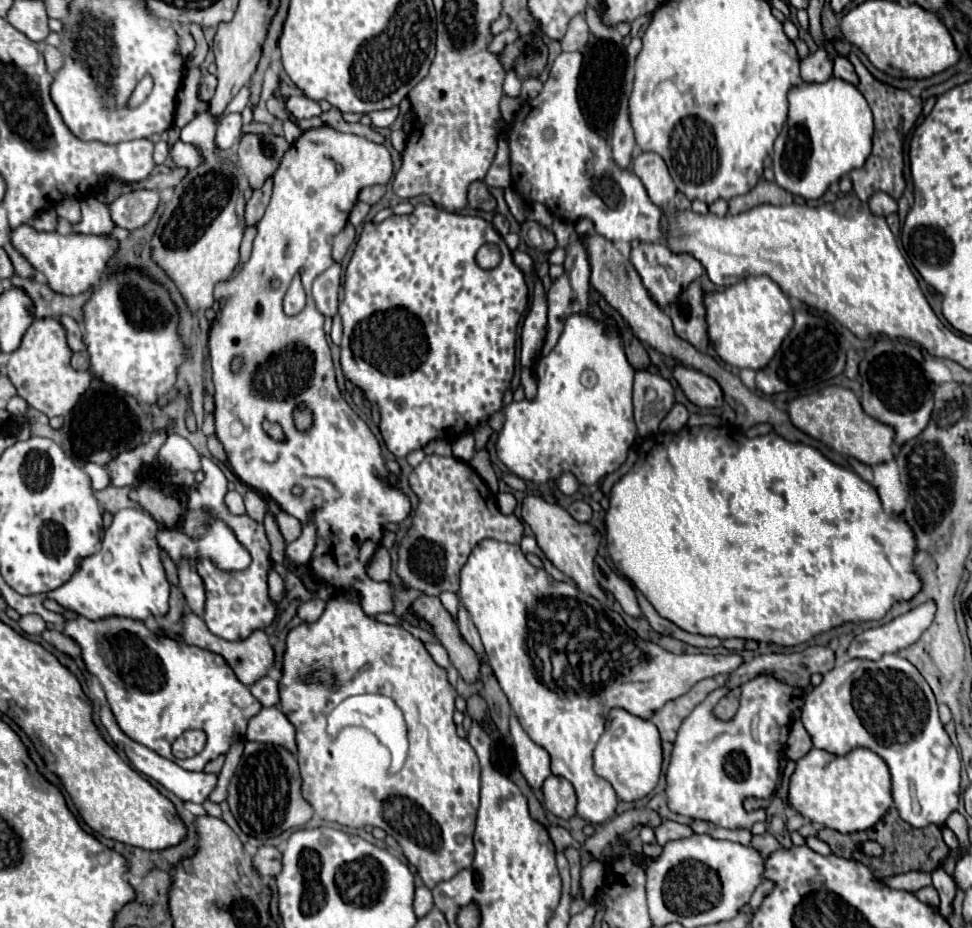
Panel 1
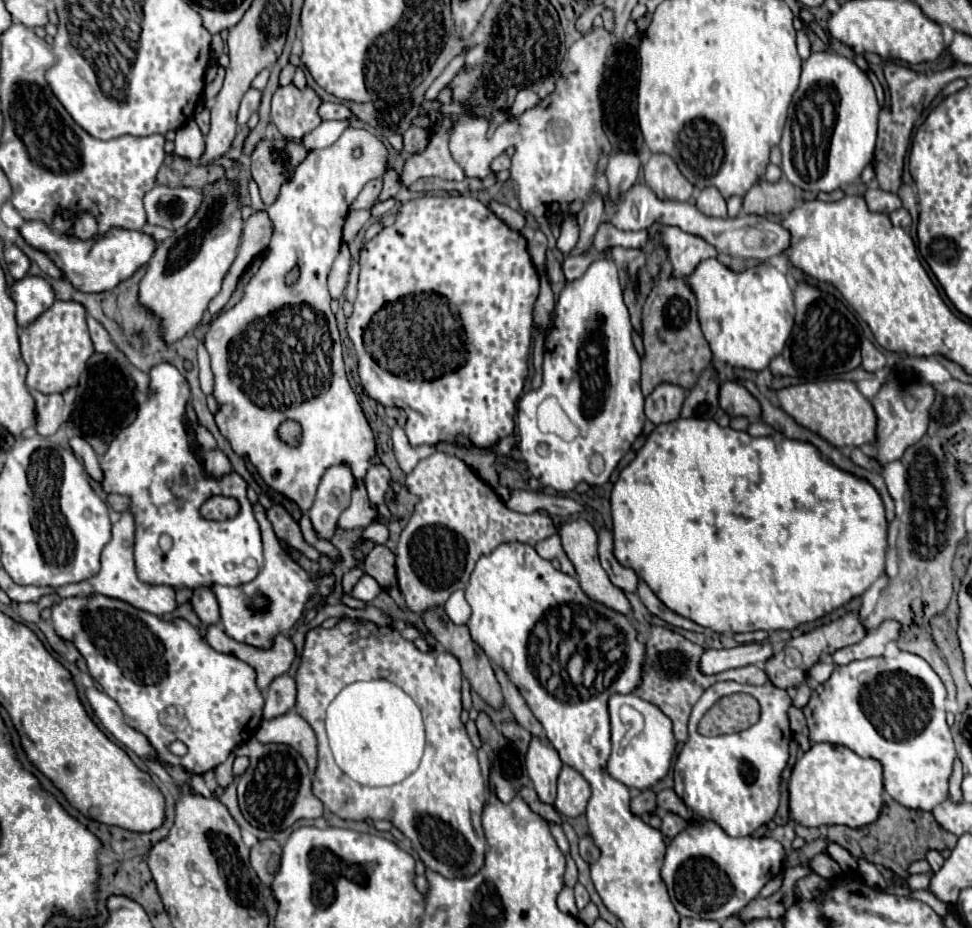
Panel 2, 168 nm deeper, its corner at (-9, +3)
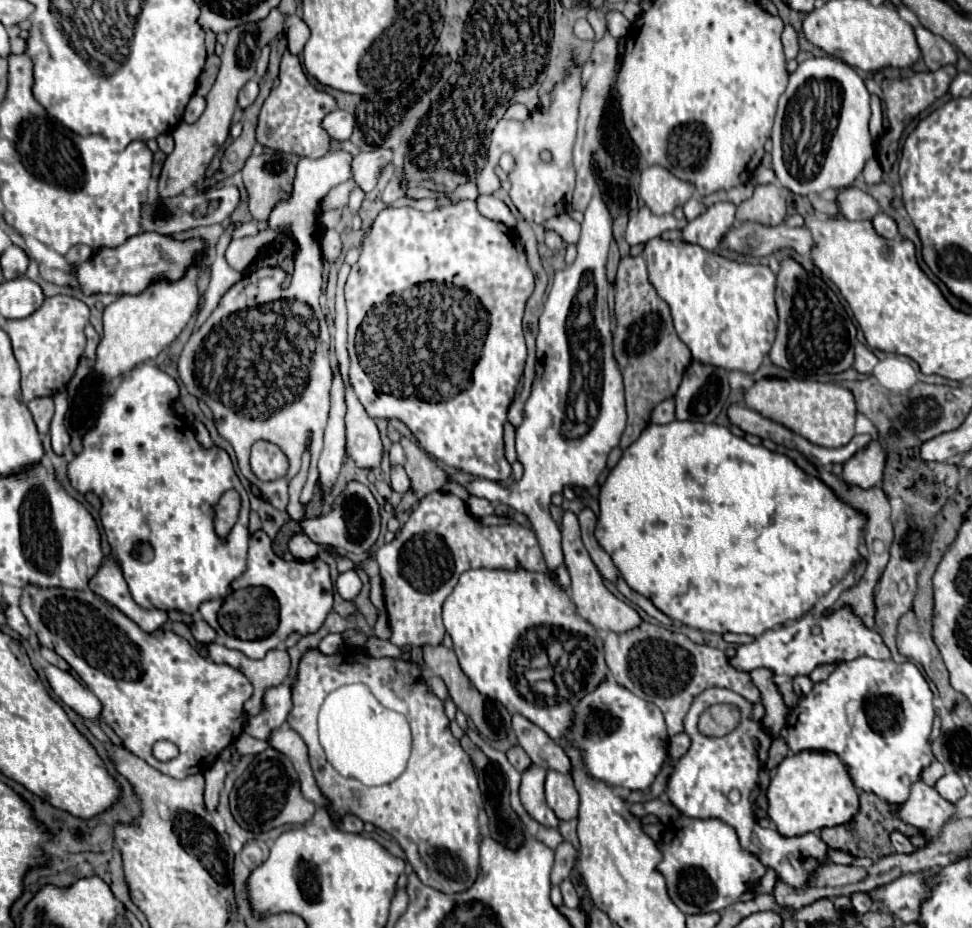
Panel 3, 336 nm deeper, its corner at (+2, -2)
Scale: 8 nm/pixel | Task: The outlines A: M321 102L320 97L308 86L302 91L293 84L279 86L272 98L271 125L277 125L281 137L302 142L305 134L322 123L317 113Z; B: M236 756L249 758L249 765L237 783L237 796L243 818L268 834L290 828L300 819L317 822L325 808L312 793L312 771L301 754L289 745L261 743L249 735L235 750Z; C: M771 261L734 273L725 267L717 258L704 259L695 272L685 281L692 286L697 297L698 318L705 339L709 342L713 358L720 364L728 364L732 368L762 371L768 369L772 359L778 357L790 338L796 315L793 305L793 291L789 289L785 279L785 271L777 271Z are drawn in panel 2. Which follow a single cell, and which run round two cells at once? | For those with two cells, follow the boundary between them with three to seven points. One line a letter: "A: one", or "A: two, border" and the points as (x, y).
A: one
B: one
C: one

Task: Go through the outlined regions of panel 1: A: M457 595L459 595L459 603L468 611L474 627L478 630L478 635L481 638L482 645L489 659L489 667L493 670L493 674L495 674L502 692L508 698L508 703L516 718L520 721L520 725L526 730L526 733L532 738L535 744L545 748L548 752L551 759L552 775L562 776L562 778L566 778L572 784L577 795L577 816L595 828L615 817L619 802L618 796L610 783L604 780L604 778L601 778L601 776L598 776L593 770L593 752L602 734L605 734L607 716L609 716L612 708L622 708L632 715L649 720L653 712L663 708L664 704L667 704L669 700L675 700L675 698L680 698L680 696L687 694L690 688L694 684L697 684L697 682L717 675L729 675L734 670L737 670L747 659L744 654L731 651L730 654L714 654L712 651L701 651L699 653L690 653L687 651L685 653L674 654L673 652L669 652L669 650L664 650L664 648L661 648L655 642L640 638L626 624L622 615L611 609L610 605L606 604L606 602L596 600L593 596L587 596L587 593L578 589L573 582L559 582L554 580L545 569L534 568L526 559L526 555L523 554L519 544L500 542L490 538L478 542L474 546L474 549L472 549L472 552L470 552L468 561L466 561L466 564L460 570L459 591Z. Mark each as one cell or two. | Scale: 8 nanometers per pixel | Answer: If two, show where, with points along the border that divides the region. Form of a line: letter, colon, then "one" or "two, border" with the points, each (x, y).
A: one

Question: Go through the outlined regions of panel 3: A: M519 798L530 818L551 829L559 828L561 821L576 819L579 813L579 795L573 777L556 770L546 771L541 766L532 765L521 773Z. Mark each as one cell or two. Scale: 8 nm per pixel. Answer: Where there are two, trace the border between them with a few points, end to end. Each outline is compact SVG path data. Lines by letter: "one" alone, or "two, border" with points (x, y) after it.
A: two, border (547, 771), (544, 778), (545, 802), (560, 821)

